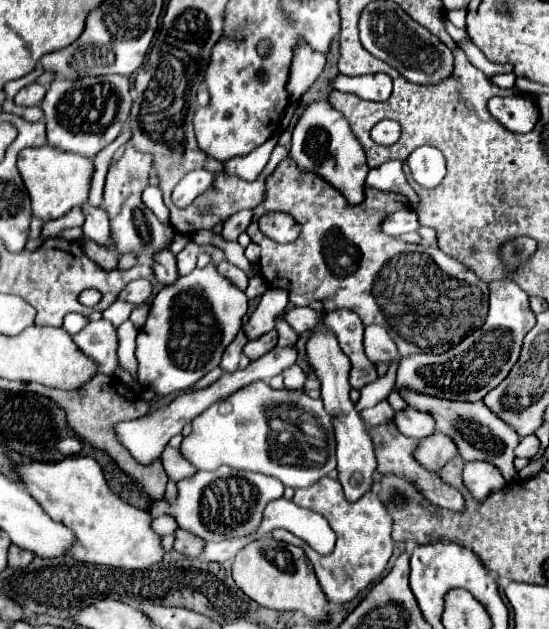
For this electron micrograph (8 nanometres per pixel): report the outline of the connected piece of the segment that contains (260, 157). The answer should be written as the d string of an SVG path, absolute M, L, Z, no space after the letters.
M273 134L265 144L261 144L253 152L249 152L249 154L245 154L241 158L227 160L223 164L223 174L225 176L237 176L237 178L243 178L243 180L255 180L257 174L267 164L271 150L277 146L277 140L279 140L279 136Z

